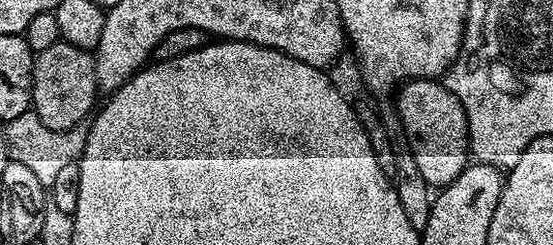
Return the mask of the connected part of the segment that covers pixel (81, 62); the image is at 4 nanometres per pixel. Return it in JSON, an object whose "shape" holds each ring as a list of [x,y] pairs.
{"shape":[[[61,40],[34,55],[31,63],[31,110],[46,128],[65,130],[86,123],[96,109],[98,87],[92,51]]]}

